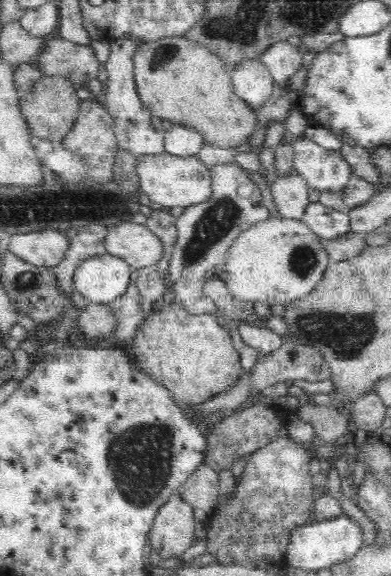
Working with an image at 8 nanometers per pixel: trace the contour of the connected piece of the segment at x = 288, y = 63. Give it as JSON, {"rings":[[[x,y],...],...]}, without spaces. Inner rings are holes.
{"rings":[[[277,42],[261,55],[261,61],[268,67],[276,85],[285,89],[289,77],[302,67],[303,56],[297,46]]]}

